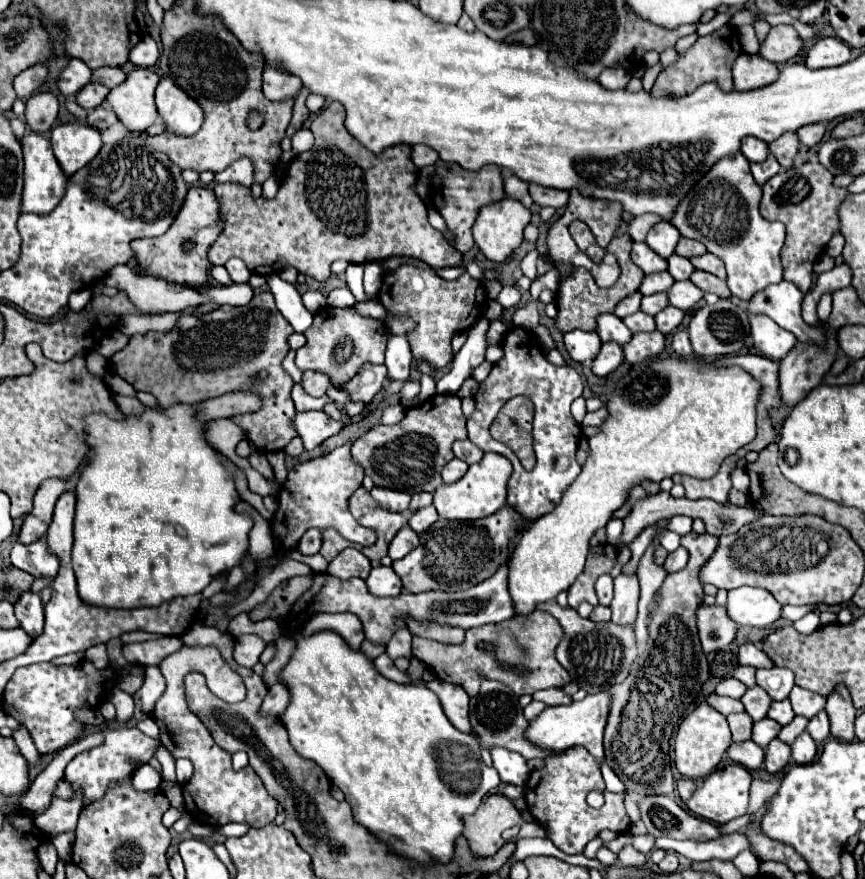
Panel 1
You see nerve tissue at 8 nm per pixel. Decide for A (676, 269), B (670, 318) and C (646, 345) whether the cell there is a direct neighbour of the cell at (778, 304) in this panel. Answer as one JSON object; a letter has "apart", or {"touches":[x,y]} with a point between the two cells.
{"A":"apart","B":"apart","C":"apart"}

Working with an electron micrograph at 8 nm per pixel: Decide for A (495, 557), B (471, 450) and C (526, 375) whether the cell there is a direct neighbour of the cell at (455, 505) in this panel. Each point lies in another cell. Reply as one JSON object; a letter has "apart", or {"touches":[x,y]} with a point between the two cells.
{"A":{"touches":[473,519]},"B":{"touches":[478,461]},"C":{"touches":[505,486]}}

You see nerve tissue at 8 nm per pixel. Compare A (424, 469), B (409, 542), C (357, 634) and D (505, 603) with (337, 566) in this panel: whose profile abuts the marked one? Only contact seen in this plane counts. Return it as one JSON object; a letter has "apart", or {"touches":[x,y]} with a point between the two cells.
{"A":"apart","B":"apart","C":"apart","D":{"touches":[345,578]}}

